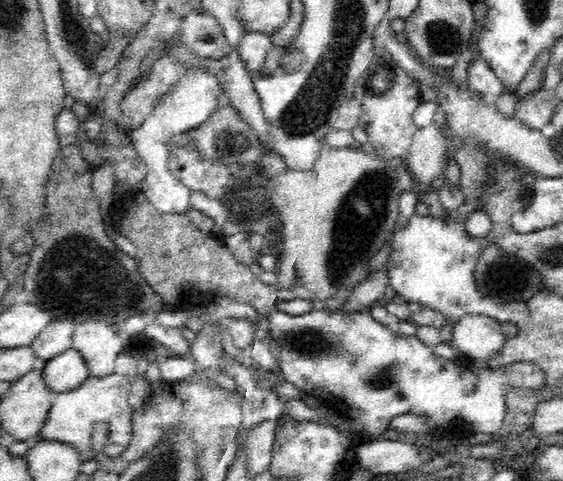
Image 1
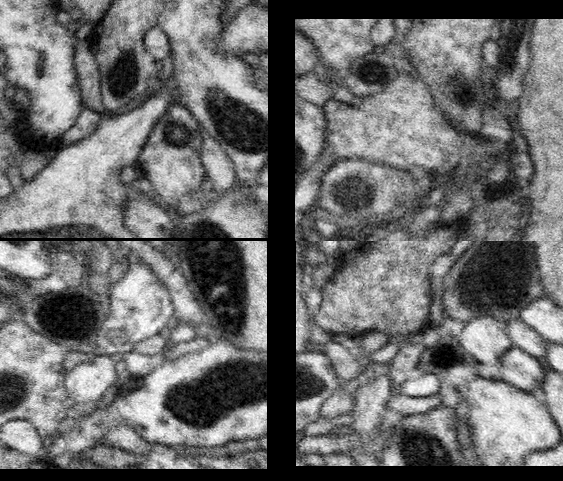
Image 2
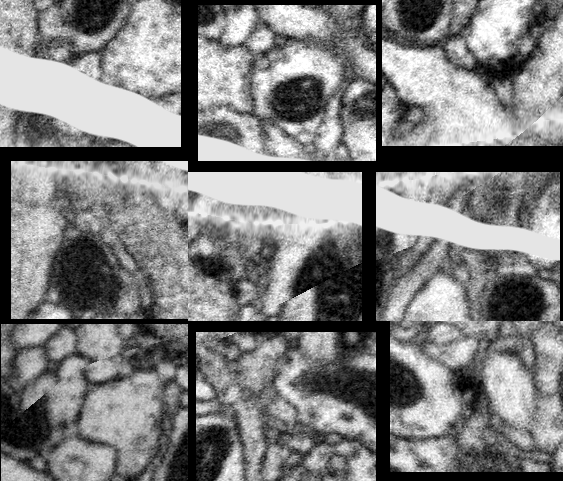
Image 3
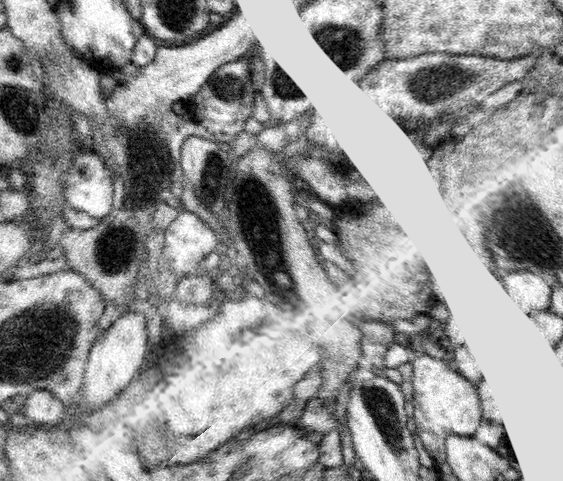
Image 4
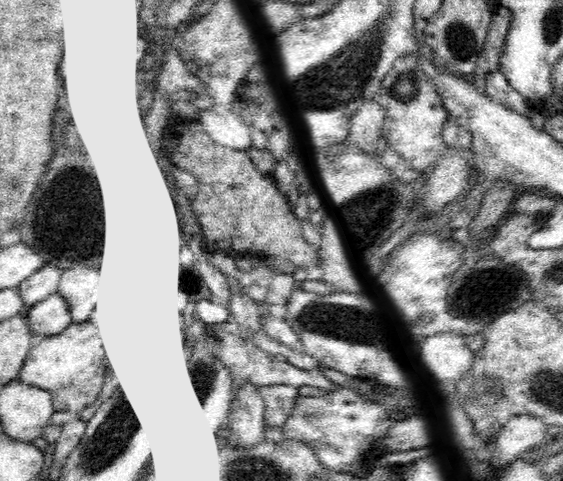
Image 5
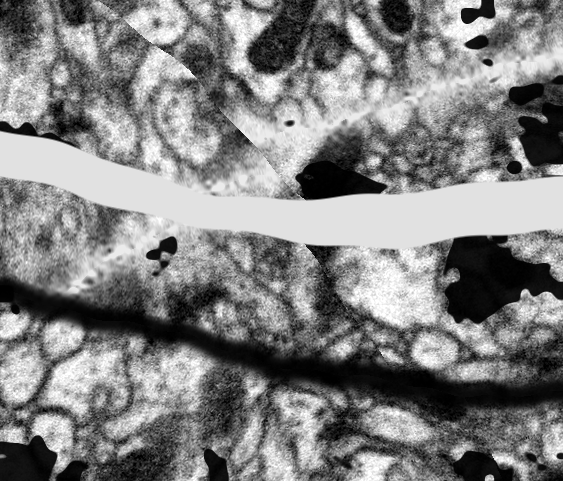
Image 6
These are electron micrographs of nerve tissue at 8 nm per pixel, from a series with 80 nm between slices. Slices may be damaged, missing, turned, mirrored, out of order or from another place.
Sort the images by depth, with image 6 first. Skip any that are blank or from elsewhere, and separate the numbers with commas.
6, 1, 5, 2, 3, 4

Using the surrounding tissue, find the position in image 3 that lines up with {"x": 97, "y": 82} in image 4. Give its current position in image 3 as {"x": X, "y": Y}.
{"x": 508, "y": 91}

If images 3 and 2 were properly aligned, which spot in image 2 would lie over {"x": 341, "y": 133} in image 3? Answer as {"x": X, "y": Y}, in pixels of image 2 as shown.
{"x": 207, "y": 168}

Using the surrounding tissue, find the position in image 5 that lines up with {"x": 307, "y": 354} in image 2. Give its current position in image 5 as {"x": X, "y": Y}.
{"x": 314, "y": 294}

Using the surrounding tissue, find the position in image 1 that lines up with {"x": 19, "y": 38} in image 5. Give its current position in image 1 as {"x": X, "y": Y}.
{"x": 13, "y": 105}

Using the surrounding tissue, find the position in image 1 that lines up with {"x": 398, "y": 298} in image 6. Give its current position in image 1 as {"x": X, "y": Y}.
{"x": 440, "y": 279}

